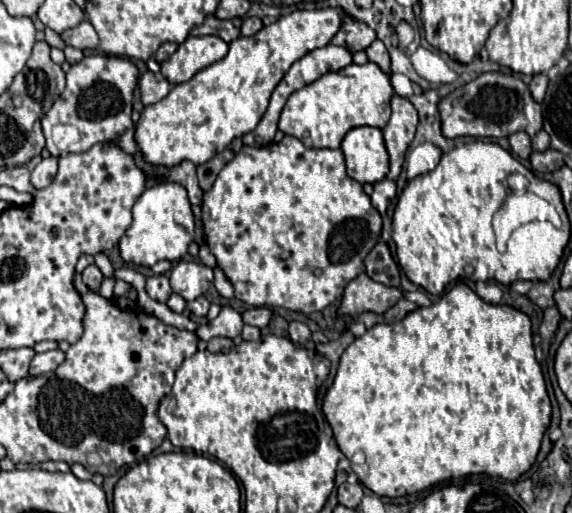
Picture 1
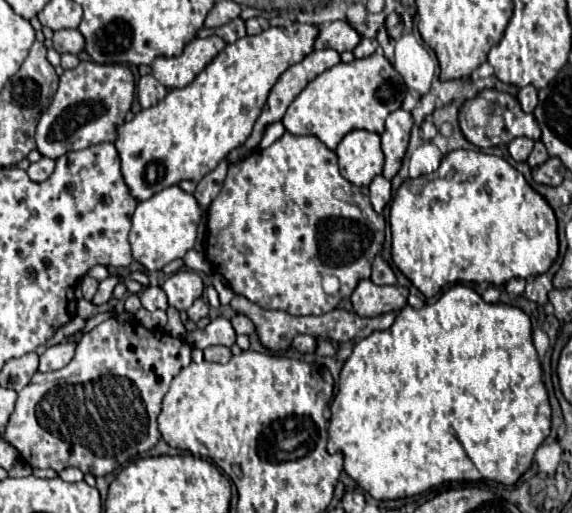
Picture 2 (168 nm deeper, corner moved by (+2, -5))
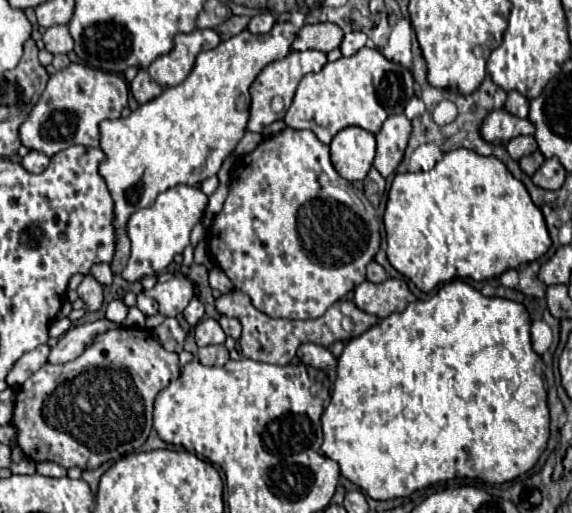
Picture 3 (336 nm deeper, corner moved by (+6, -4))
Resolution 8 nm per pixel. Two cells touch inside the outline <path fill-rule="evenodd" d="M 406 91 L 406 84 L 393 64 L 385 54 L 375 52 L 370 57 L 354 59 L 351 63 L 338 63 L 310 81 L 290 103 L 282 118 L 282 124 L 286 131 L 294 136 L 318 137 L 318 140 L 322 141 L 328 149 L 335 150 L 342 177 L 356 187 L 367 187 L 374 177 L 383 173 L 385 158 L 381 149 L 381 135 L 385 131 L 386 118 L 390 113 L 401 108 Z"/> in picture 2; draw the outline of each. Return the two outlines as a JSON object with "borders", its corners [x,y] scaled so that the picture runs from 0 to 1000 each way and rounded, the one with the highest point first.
{"borders":[[[[656,101],[614,123],[591,123],[542,158],[507,201],[493,242],[514,265],[556,267],[573,290],[586,292],[612,255],[636,253],[668,263],[675,230],[701,211],[710,177],[710,164],[687,125],[673,105]]],[[[621,253],[607,259],[587,285],[594,339],[622,365],[647,363],[654,345],[670,337],[673,308],[666,290],[666,263]]]]}

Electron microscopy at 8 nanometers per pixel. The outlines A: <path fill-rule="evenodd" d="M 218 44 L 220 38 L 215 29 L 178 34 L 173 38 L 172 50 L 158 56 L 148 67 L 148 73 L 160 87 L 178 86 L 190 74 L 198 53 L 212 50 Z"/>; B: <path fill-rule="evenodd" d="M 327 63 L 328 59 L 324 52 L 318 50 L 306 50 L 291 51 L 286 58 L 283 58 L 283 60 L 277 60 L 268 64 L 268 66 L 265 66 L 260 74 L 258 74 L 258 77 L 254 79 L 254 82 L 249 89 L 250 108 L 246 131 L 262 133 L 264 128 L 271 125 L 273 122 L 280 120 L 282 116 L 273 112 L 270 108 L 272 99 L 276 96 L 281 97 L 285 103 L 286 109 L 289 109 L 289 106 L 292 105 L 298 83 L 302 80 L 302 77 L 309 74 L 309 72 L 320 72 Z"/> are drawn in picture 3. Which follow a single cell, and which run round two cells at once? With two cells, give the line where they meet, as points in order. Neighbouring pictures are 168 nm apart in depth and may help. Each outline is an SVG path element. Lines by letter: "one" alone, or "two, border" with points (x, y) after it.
A: one
B: one

